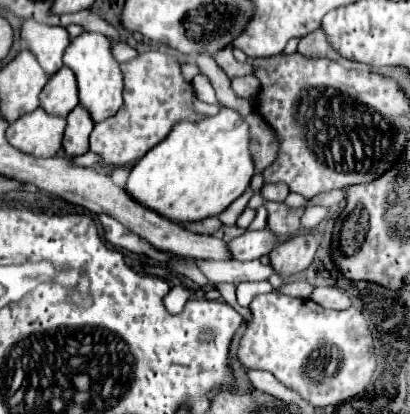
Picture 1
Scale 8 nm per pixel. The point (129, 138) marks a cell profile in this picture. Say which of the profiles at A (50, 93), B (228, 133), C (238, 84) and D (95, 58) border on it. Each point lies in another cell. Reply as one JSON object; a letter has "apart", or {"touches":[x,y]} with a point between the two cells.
{"A":"apart","B":{"touches":[165,136]},"C":"apart","D":{"touches":[122,96]}}

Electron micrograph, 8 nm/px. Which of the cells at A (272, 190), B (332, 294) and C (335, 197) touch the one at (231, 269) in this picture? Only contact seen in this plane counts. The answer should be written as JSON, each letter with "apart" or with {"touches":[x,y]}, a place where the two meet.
{"A":"apart","B":"apart","C":"apart"}

